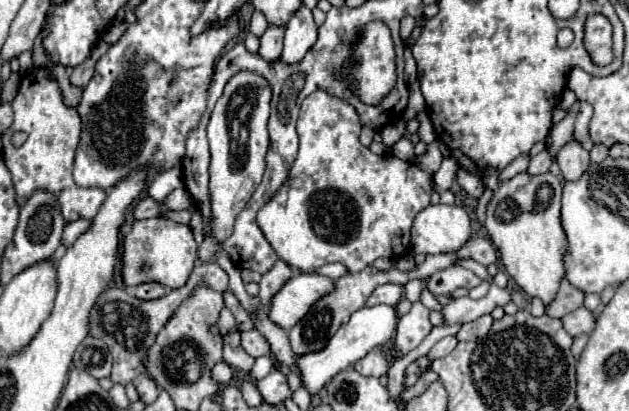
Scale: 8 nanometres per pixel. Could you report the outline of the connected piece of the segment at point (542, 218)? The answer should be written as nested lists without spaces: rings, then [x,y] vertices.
[[[488,169],[486,173],[484,181],[494,191],[494,197],[488,205],[484,227],[516,285],[528,297],[538,297],[544,305],[550,305],[558,295],[560,281],[566,277],[564,257],[568,255],[568,239],[560,223],[562,181],[552,173],[536,177],[520,173],[506,183],[498,183],[496,169]]]

